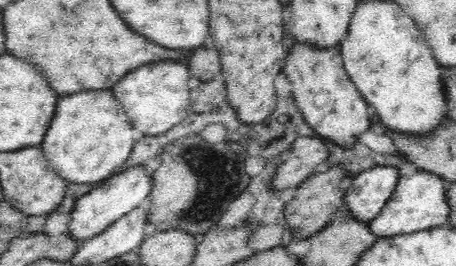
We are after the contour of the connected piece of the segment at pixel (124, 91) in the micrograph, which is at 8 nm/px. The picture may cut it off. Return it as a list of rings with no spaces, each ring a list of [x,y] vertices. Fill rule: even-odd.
[[[164,59],[156,63],[146,63],[128,73],[116,83],[116,87],[112,87],[112,91],[128,113],[132,125],[142,131],[140,136],[158,137],[184,121],[191,100],[191,89],[188,88],[188,79],[191,76],[185,62]]]

